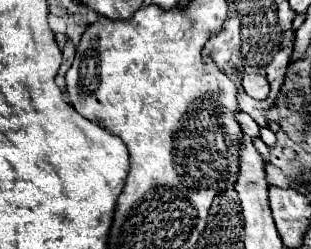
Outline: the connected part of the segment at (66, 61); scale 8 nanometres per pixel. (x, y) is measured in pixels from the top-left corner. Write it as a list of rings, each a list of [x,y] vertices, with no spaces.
[[[67,38],[67,44],[65,44],[65,48],[63,48],[63,64],[61,64],[61,68],[59,68],[59,74],[61,74],[61,76],[65,76],[65,72],[71,68],[73,58],[75,58],[75,46],[73,46],[73,42]]]

